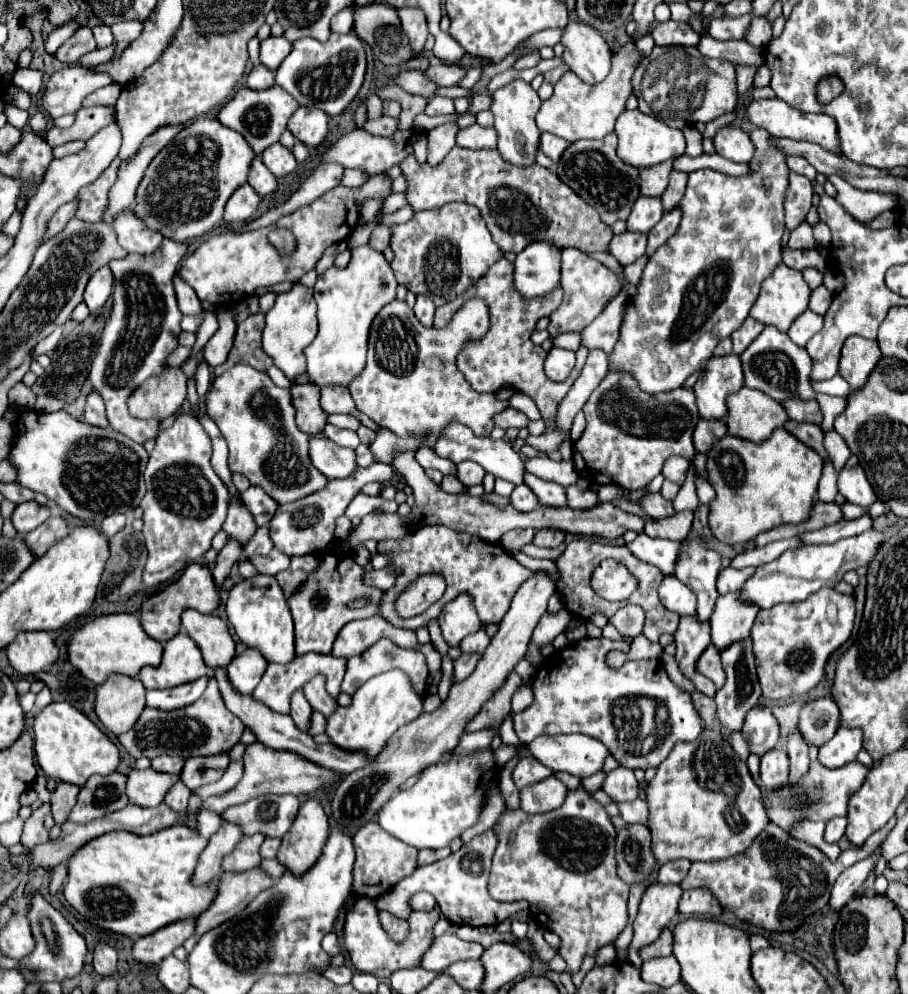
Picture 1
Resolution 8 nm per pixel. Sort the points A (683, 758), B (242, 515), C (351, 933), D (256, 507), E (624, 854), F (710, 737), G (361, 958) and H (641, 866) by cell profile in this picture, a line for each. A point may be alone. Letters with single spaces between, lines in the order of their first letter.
A F
B
C G
D
E H

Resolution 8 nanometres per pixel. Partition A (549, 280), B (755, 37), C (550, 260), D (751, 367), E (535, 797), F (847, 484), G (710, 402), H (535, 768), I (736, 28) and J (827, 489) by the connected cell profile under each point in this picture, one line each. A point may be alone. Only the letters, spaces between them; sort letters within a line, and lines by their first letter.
A C
B
D
E
F
G
H
I
J

